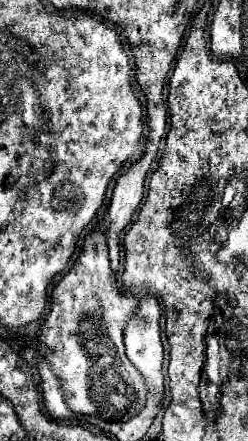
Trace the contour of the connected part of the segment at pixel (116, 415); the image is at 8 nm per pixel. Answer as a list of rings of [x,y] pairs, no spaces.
[[[99,229],[91,231],[71,271],[53,287],[51,309],[37,337],[51,349],[45,359],[61,383],[67,405],[75,413],[97,415],[105,421],[127,421],[137,415],[137,399],[139,411],[145,407],[147,383],[127,361],[123,345],[123,329],[137,303],[133,295],[121,293],[113,277],[105,233]]]

